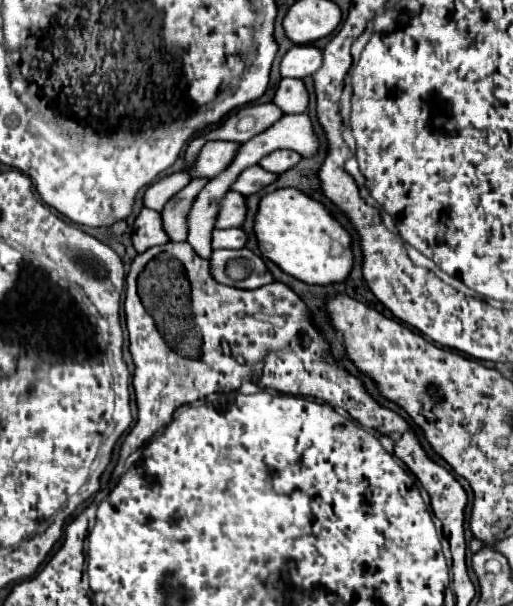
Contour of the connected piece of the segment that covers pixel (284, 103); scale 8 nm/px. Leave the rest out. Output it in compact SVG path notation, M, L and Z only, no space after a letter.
M283 78L273 100L285 114L297 114L297 112L305 112L307 110L309 92L307 92L303 80Z

